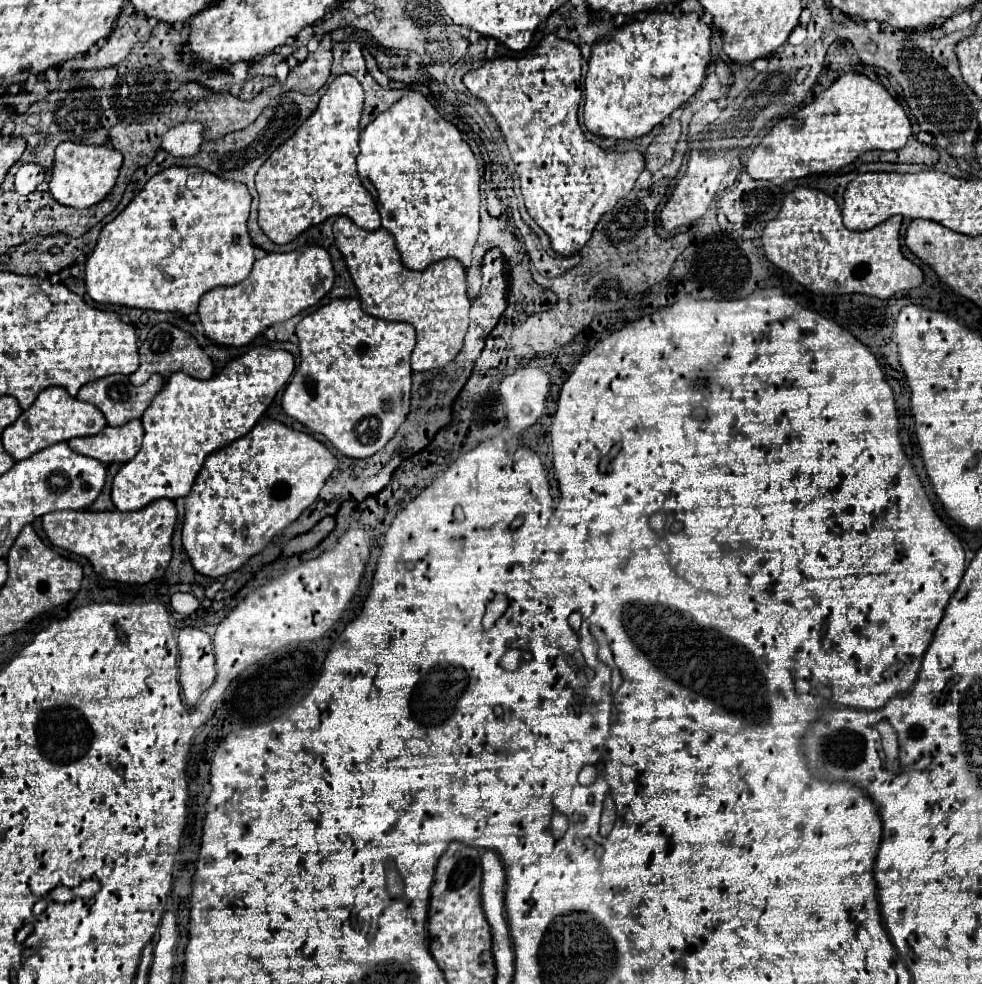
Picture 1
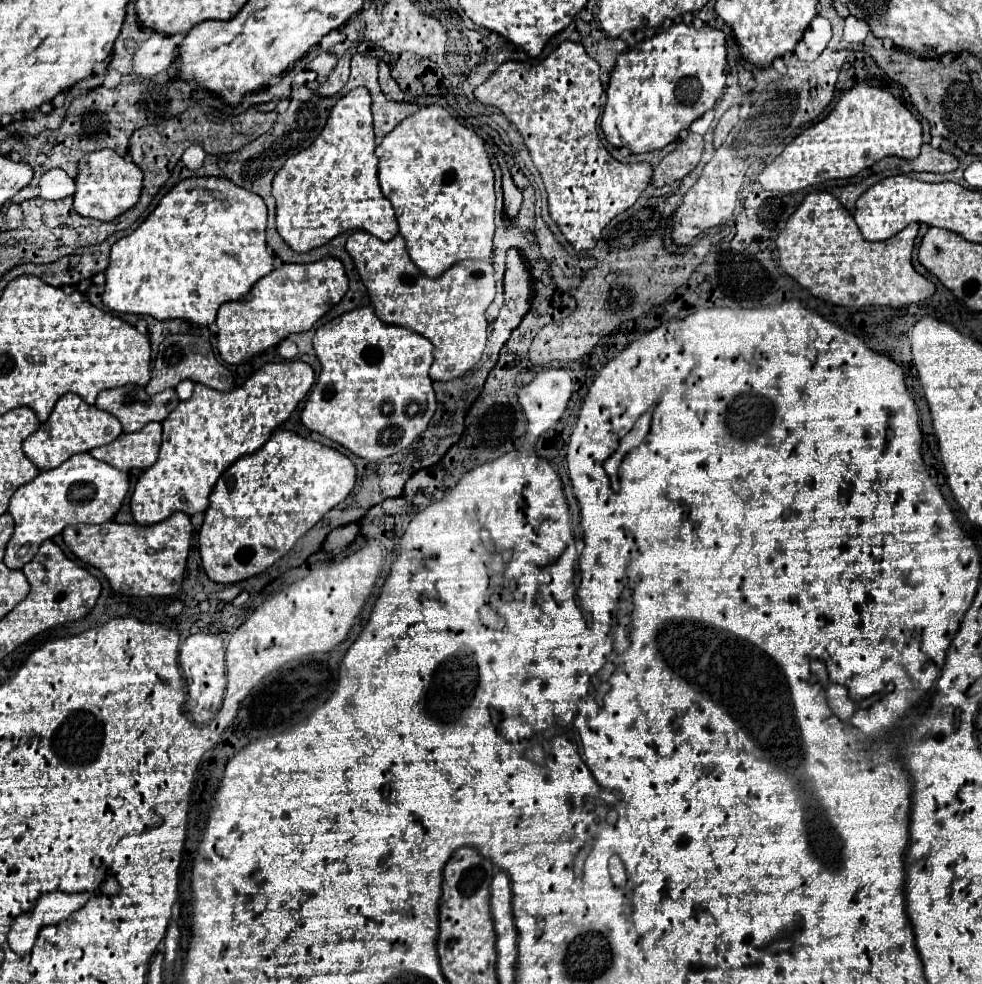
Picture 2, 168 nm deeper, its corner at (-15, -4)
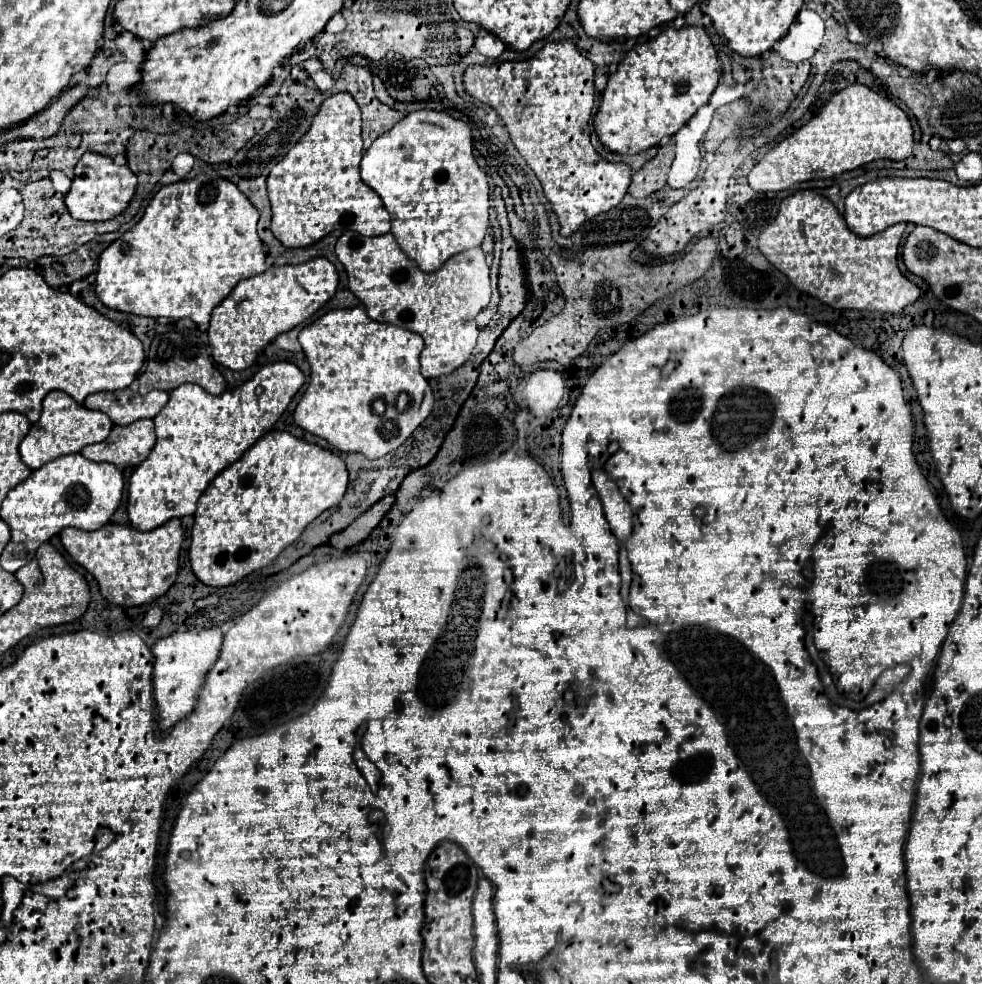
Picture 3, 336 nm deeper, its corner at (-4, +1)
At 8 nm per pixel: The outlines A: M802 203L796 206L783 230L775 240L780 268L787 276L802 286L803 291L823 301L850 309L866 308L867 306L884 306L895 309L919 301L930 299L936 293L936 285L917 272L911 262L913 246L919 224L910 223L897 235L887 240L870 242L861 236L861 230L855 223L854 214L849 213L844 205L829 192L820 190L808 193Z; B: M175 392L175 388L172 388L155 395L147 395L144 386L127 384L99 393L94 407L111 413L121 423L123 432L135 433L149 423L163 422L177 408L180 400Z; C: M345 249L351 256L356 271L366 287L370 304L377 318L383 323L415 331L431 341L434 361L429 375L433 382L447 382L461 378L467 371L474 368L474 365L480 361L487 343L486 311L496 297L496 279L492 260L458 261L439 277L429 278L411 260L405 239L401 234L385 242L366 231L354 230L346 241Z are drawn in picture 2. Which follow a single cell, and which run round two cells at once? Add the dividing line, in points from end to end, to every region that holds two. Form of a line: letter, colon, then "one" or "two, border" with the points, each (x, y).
A: one
B: one
C: one

